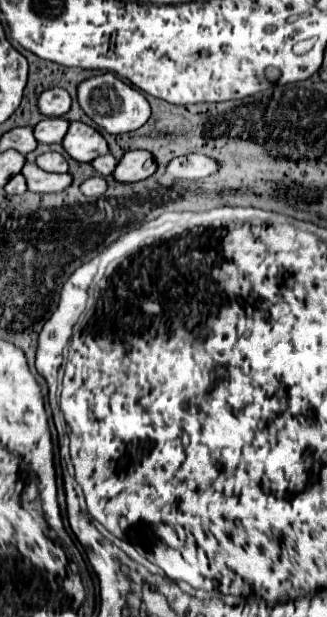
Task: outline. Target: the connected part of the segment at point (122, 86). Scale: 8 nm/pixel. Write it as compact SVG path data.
M110 72L84 80L78 86L78 102L80 102L82 110L100 128L104 128L110 134L124 134L124 132L138 130L150 118L150 104L148 104L148 100L134 86L126 84L124 80L120 80L118 76L114 76Z

